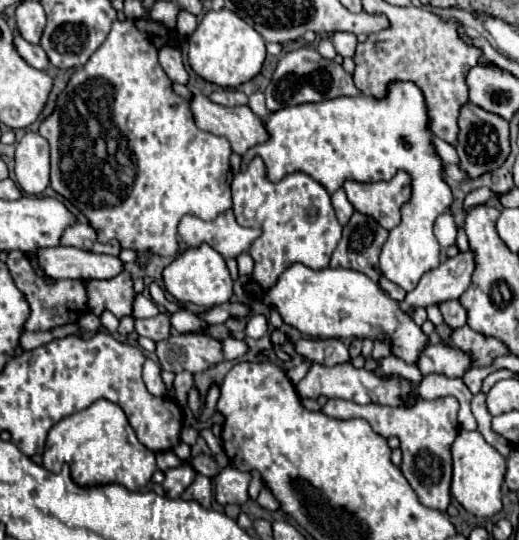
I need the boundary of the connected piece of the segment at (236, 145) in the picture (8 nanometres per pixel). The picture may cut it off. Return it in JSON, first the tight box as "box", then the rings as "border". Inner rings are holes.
{"box":[188,94,268,154],"border":[[[192,94],[188,100],[190,112],[198,128],[224,136],[236,154],[244,154],[248,148],[266,142],[268,134],[258,118],[248,106],[220,106],[210,102],[204,94]]]}

